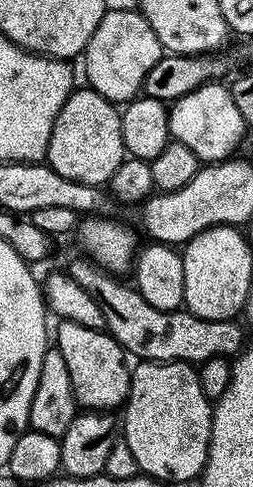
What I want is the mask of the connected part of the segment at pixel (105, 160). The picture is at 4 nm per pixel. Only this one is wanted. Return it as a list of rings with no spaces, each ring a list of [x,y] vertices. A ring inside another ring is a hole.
[[[74,90],[67,105],[63,105],[63,113],[59,113],[55,121],[47,166],[59,173],[59,177],[67,177],[67,181],[104,188],[112,182],[116,171],[127,160],[121,111],[98,91],[84,90]]]

